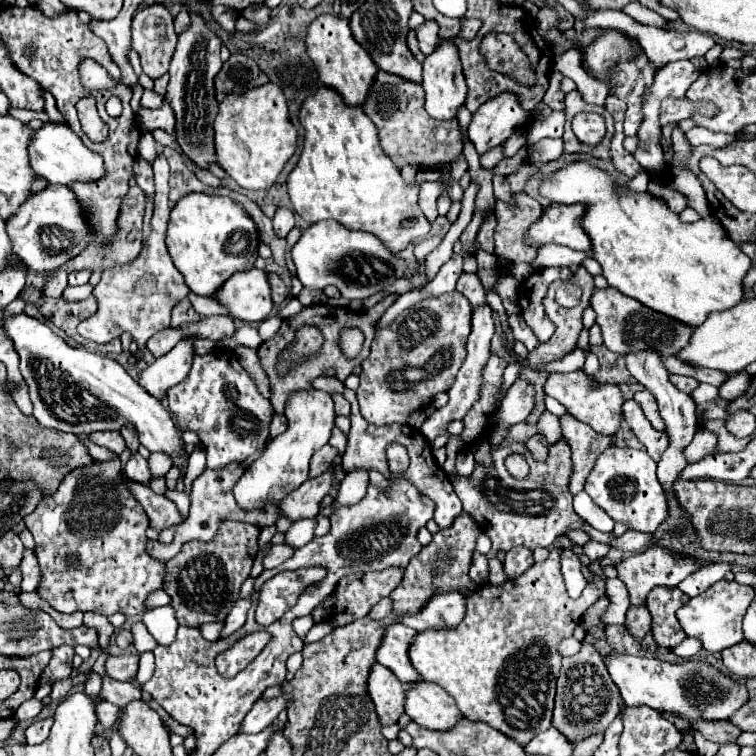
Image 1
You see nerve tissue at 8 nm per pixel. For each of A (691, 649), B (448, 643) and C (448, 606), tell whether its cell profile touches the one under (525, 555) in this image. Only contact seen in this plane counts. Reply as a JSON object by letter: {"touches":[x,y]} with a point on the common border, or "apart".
{"A":"apart","B":{"touches":[522,573]},"C":"apart"}

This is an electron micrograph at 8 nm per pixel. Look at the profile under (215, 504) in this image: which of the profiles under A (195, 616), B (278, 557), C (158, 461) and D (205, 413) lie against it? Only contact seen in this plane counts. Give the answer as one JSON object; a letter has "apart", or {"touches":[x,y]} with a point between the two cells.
{"A":{"touches":[217,529]},"B":"apart","C":"apart","D":{"touches":[224,465]}}

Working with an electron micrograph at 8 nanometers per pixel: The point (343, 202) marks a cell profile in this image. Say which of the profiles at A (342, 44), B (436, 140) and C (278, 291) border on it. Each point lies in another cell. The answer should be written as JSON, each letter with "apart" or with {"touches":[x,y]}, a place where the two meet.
{"A":{"touches":[341,97]},"B":{"touches":[378,138]},"C":"apart"}

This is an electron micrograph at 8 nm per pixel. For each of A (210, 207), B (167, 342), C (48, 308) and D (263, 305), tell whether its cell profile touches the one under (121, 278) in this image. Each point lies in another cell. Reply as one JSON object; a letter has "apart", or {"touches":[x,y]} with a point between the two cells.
{"A":{"touches":[171,256]},"B":{"touches":[153,335]},"C":{"touches":[85,320]},"D":"apart"}

